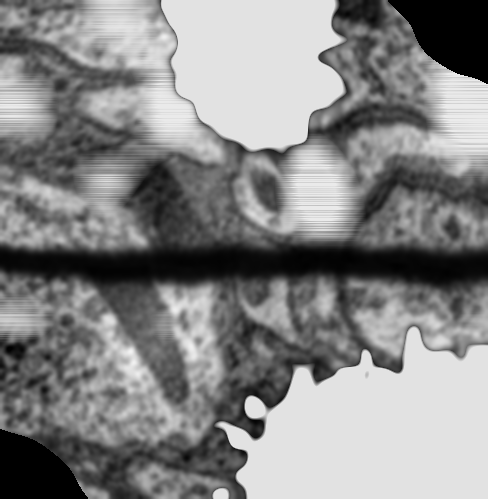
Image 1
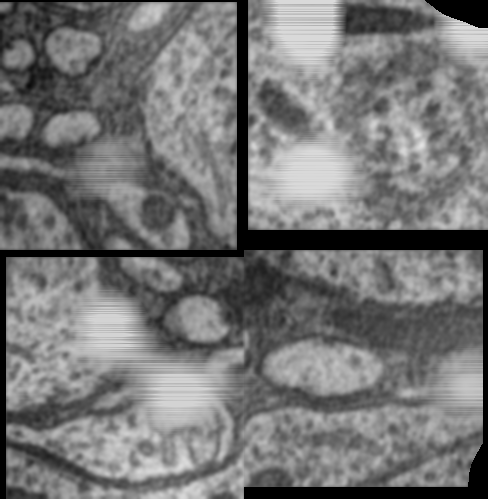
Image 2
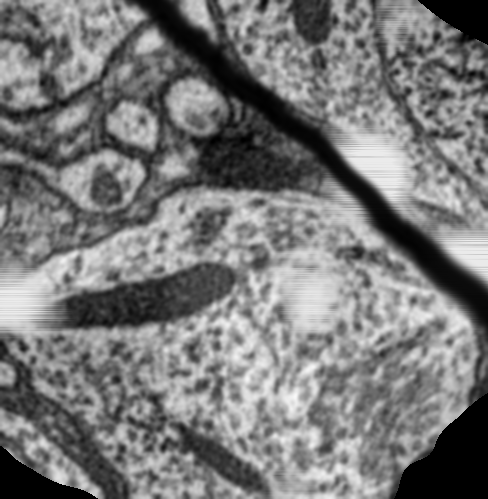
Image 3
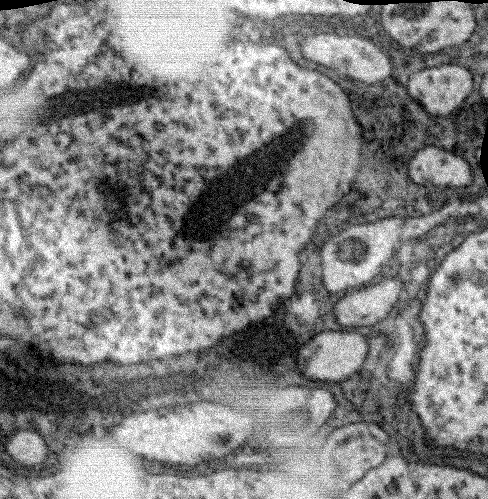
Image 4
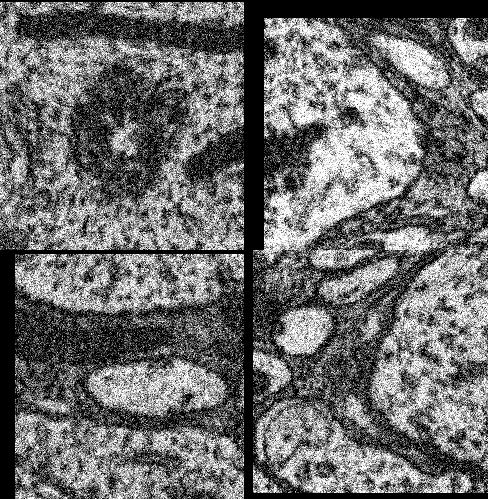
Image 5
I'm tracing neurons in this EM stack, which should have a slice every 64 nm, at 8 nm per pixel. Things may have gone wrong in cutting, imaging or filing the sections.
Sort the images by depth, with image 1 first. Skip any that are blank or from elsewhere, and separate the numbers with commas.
1, 3, 4, 5, 2

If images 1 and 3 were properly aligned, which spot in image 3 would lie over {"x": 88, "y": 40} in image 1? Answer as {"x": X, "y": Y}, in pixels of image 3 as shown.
{"x": 431, "y": 183}

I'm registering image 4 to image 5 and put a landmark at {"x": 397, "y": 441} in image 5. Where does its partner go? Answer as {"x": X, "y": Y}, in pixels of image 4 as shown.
{"x": 454, "y": 448}

